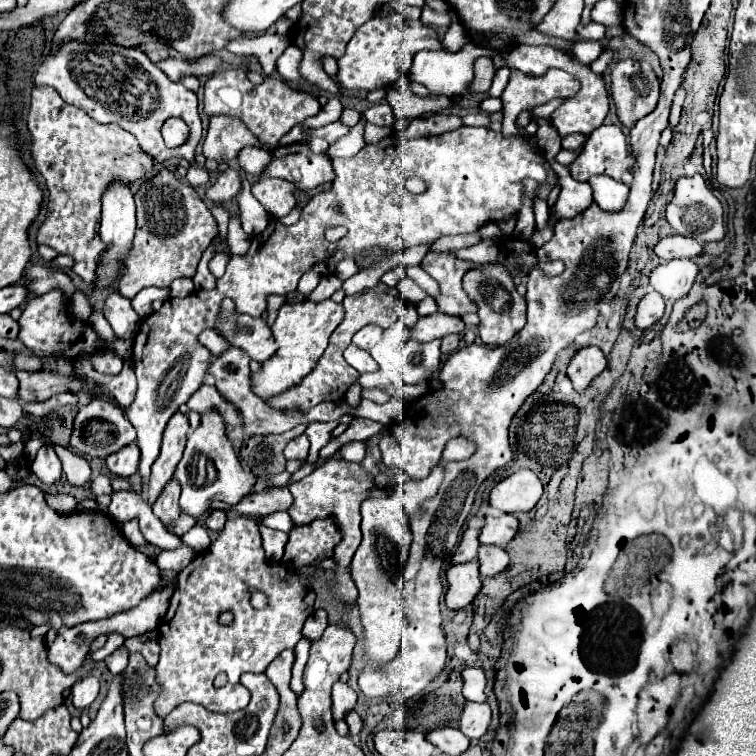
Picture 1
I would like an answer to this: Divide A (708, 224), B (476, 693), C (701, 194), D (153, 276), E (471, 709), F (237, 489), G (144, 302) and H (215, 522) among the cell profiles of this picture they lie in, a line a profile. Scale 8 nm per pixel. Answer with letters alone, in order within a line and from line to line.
A C
B
D
E
F
G
H

